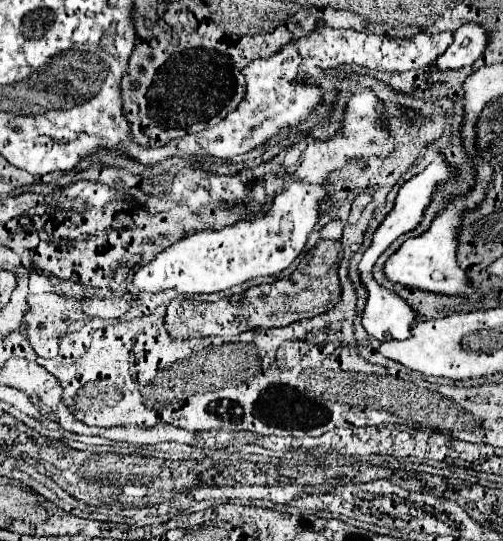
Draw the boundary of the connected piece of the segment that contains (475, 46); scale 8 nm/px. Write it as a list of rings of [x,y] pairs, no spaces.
[[[463,24],[455,34],[447,50],[437,56],[433,68],[437,72],[461,70],[471,66],[487,46],[487,30],[477,24]]]

